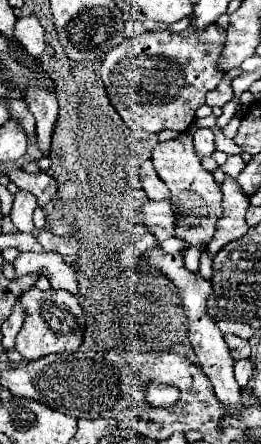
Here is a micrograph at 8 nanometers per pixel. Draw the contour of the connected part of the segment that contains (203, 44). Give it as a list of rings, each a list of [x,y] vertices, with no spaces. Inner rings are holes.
[[[216,26],[200,30],[200,34],[194,30],[176,34],[166,28],[144,32],[138,38],[124,40],[124,44],[118,44],[106,54],[104,66],[100,66],[100,82],[110,104],[130,128],[142,128],[150,134],[166,128],[186,132],[196,118],[196,110],[204,104],[206,92],[214,90],[224,76],[216,74],[216,58],[220,56],[222,46],[224,32],[220,32]],[[170,54],[174,56],[174,62],[168,58]],[[128,62],[134,64],[130,66]]]

